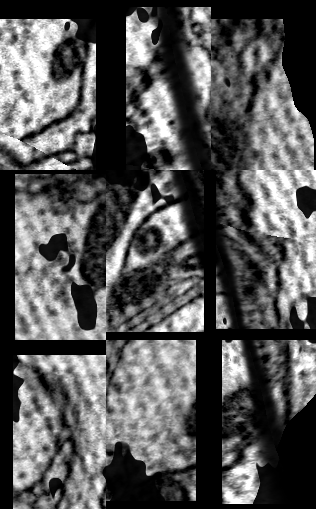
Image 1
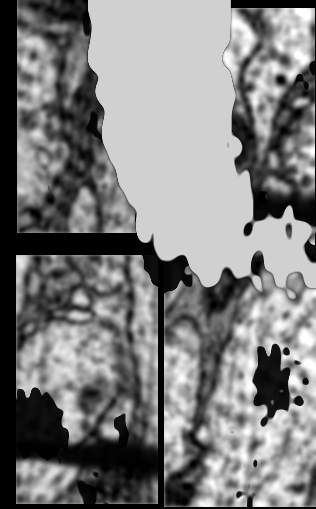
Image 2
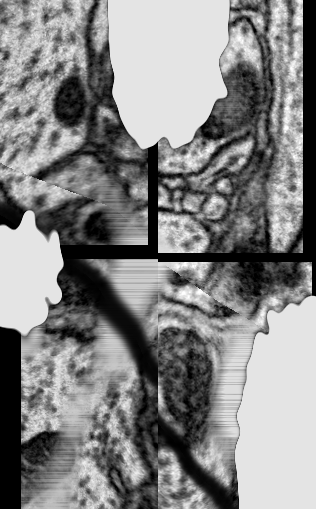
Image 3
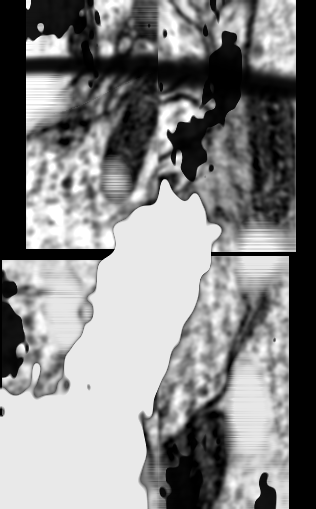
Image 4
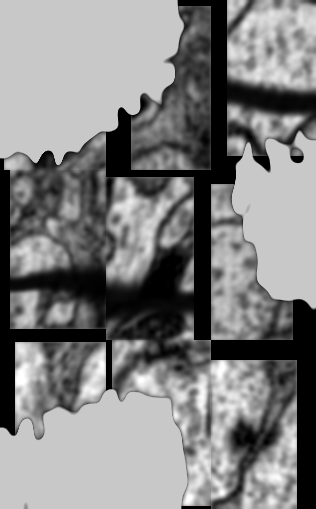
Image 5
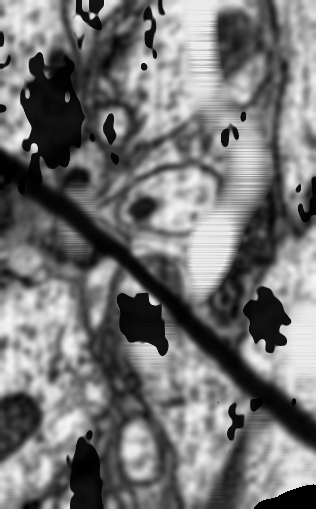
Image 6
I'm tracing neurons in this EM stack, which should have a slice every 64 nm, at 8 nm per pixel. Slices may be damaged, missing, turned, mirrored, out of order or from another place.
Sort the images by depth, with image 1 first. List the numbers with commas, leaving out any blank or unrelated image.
1, 5, 4, 2, 6, 3

